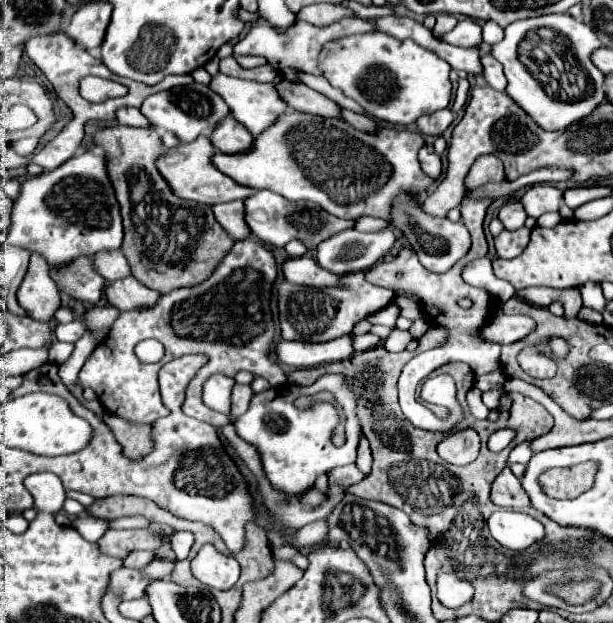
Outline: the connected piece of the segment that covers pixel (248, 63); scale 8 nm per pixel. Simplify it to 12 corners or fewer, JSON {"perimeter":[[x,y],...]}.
{"perimeter":[[239,55],[235,58],[245,69],[267,64],[260,56]]}

